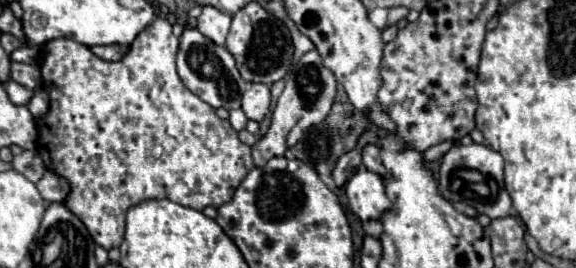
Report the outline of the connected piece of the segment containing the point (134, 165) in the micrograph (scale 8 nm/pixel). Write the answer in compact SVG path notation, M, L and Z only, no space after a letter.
M155 18L119 62L101 60L87 46L69 38L51 40L45 50L41 76L51 102L49 112L37 118L37 152L51 172L69 182L65 206L87 226L97 246L105 250L121 246L125 214L141 200L167 198L195 210L211 204L219 208L233 198L239 182L255 168L251 148L239 140L229 120L217 118L215 110L179 80L175 66L179 40L173 36L167 18Z

